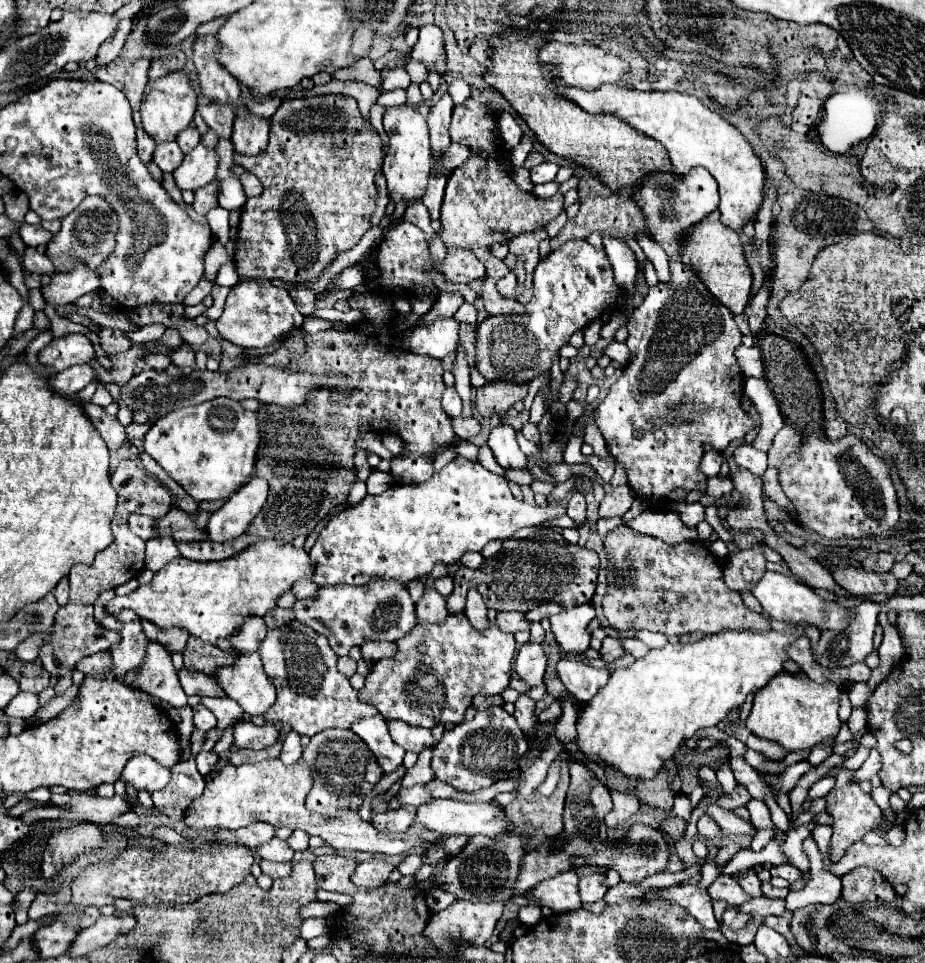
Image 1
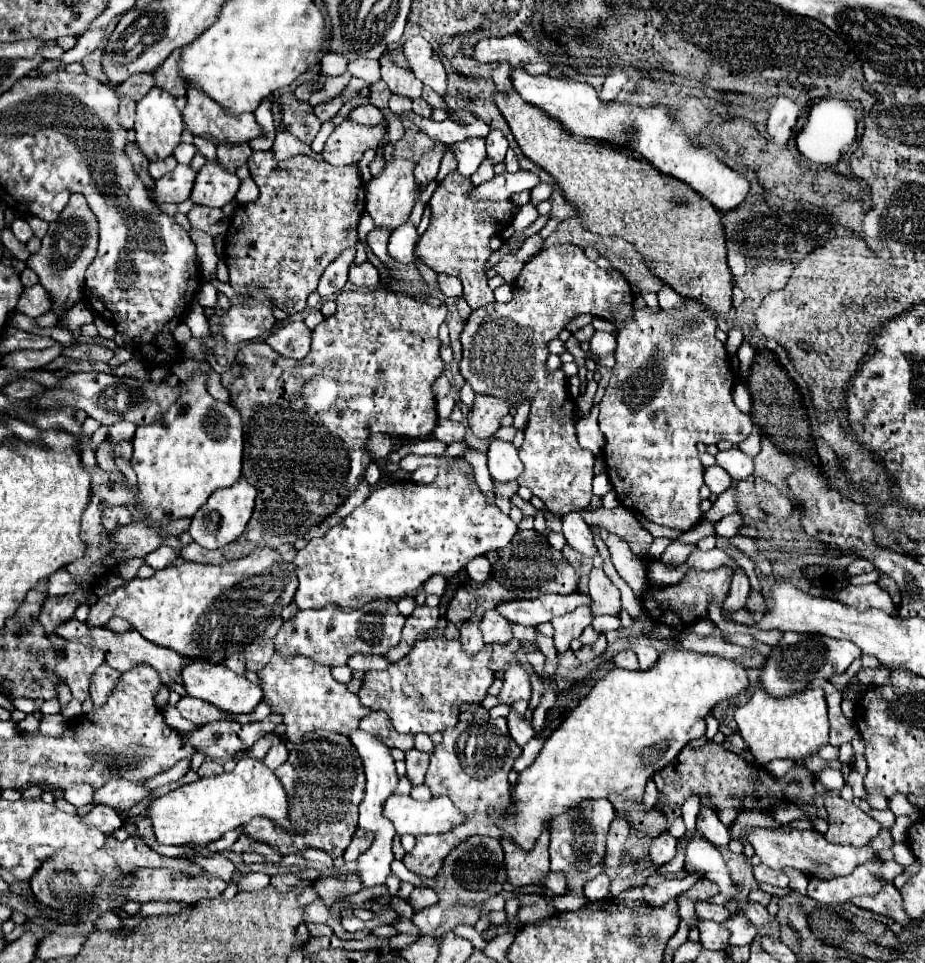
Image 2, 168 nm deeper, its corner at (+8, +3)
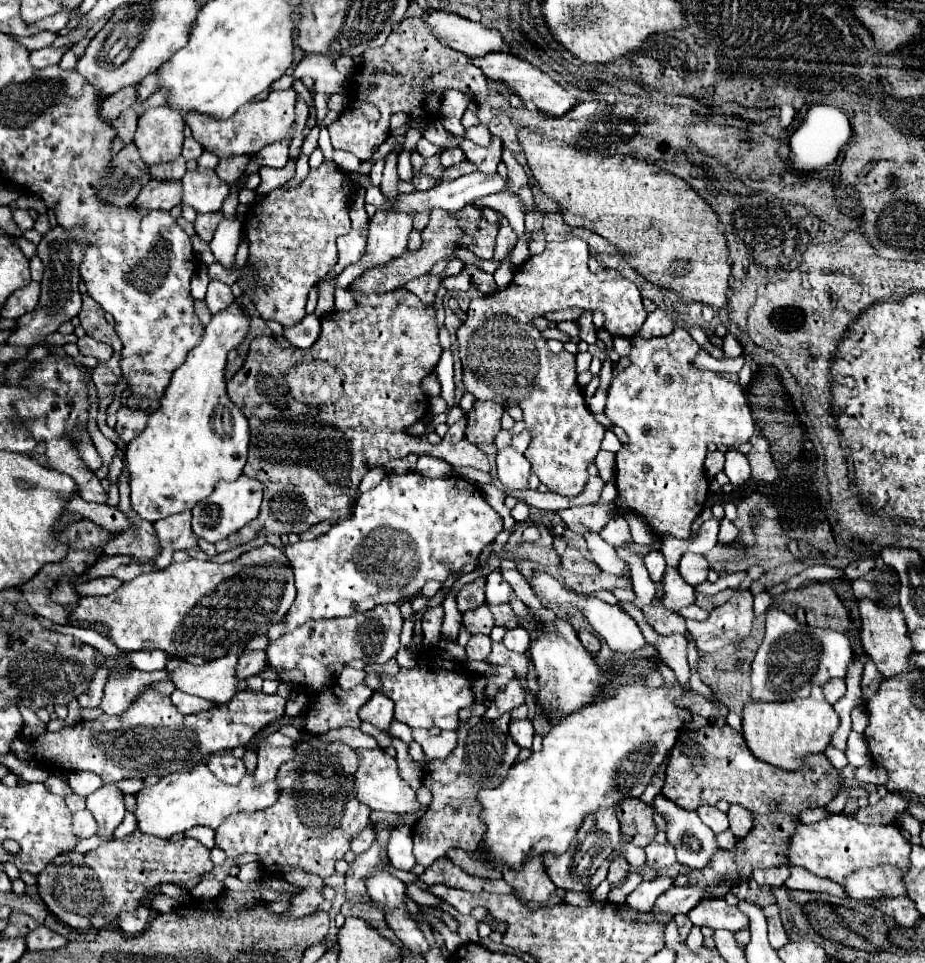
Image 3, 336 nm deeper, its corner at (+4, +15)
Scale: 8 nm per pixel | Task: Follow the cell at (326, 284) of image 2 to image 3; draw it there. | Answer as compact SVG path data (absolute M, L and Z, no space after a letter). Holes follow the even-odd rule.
M325 283L325 287L319 289L319 303L315 307L317 317L323 317L327 311L333 309L333 291L335 291L335 283Z

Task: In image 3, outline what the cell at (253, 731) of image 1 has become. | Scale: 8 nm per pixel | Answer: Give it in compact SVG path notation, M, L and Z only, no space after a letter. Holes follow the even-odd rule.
M151 689L143 691L143 695L133 701L133 705L119 717L101 715L95 721L79 721L73 727L65 727L59 733L43 733L33 741L33 755L37 763L47 767L61 767L67 771L93 771L101 777L103 783L115 783L121 779L147 779L151 775L163 777L171 773L185 773L191 771L193 765L201 763L203 757L209 757L219 751L229 751L237 745L247 745L253 735L257 735L263 727L273 723L275 719L281 719L285 715L285 699L275 695L265 695L263 691L241 691L233 697L233 701L215 705L207 711L193 713L193 715L181 715L171 705L169 697L157 695Z

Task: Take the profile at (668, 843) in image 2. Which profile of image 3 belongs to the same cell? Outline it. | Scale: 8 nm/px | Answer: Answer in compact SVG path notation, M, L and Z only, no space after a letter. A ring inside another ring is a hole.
M651 843L645 847L645 855L647 855L647 865L653 867L655 871L671 867L677 863L675 857L675 849L671 849L669 843Z

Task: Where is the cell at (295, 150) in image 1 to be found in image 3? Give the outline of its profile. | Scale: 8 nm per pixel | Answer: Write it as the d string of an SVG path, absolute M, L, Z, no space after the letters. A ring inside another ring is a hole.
M323 163L319 169L311 169L309 177L295 189L283 191L283 189L273 189L263 197L261 203L251 205L249 213L245 215L245 225L247 225L247 239L249 239L249 261L257 265L257 273L241 277L241 285L247 285L249 281L255 281L257 287L251 289L251 299L255 301L255 307L259 315L269 321L277 321L283 327L291 327L299 323L305 317L305 301L309 289L323 279L333 265L337 263L337 247L335 239L351 231L351 221L347 215L347 207L351 205L351 183L349 175L341 171L335 163L327 165Z

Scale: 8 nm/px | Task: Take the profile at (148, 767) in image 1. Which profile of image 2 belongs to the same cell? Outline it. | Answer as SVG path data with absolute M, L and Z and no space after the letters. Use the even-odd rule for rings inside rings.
M111 777L107 785L95 791L95 803L101 803L119 811L127 811L151 795L145 783L147 781L127 781L125 777Z

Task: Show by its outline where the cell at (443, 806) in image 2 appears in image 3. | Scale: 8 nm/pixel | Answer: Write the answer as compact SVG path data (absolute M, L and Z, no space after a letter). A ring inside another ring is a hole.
M383 749L359 751L359 767L355 771L355 797L365 803L373 811L389 811L389 813L411 813L421 805L415 799L415 791L409 783L399 775L395 757L389 757Z

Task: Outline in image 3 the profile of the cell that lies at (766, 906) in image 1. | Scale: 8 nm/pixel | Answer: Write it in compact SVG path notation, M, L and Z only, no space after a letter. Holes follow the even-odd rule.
M671 887L665 891L653 905L653 913L671 913L673 917L679 913L687 913L693 909L707 893L699 887Z

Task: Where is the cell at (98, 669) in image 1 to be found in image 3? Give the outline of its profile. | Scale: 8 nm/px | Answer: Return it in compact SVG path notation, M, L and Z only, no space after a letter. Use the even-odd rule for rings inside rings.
M131 669L125 675L111 673L111 677L105 685L105 695L103 695L103 703L101 703L103 713L107 713L107 715L125 713L131 707L131 701L135 697L139 697L139 693L145 687L149 687L157 681L163 681L165 675L167 675L165 671L145 675L143 671L137 671L137 669Z

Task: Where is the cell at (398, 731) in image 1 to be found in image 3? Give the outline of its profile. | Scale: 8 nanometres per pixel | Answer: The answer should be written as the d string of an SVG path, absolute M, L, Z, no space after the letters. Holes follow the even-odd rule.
M373 693L371 701L359 709L361 721L367 721L375 725L377 729L389 729L389 723L393 719L393 701L389 697L383 697L381 693Z

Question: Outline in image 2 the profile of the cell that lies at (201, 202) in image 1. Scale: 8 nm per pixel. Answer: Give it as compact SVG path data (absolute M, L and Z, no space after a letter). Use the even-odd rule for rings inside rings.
M193 205L193 209L187 213L189 223L209 235L223 235L227 233L229 223L223 221L223 211L221 209L207 209L205 205Z

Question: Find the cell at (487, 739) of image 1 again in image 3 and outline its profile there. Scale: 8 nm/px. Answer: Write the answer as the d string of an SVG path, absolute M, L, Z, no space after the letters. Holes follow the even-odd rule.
M509 715L495 721L471 717L467 723L459 725L457 733L459 743L451 755L443 761L431 761L425 771L425 785L433 799L427 813L413 825L413 855L423 867L429 867L433 861L443 857L447 849L459 847L463 851L475 851L479 847L485 825L479 819L481 805L477 793L481 789L499 787L519 755L519 747L509 737Z

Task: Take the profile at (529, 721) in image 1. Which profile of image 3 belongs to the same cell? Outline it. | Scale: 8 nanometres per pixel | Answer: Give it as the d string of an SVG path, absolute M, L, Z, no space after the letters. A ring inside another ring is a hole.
M521 719L521 721L511 721L509 725L509 735L511 739L519 745L519 747L531 747L531 741L533 741L533 725L529 719Z

